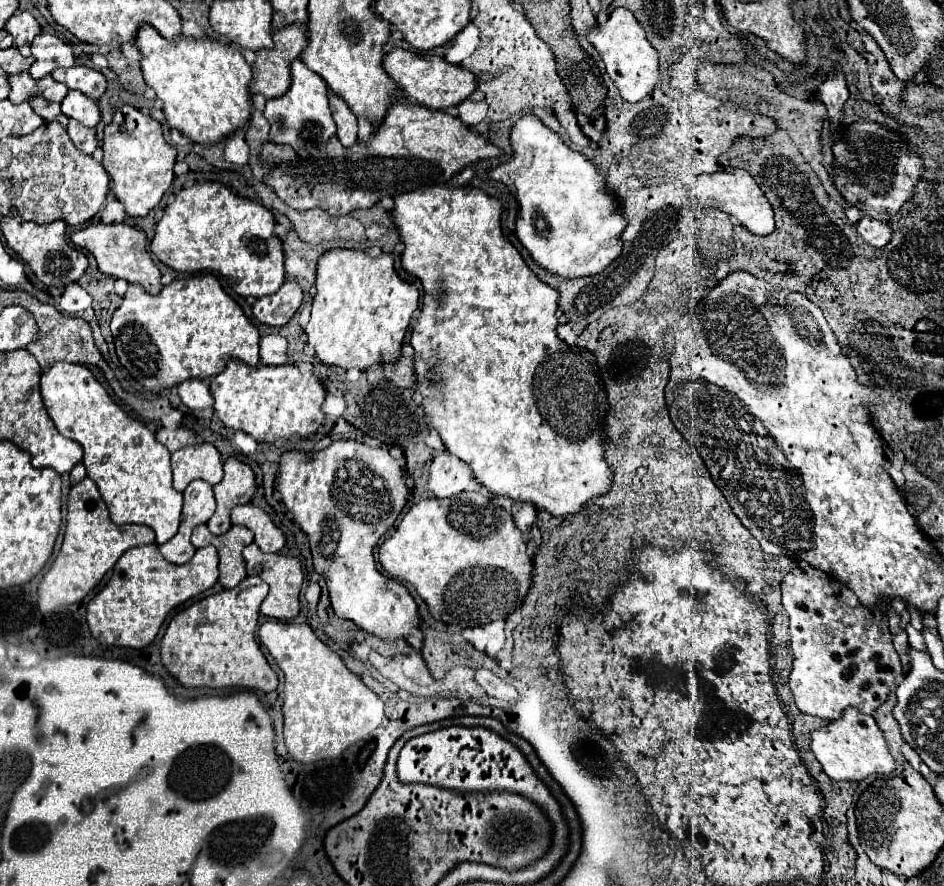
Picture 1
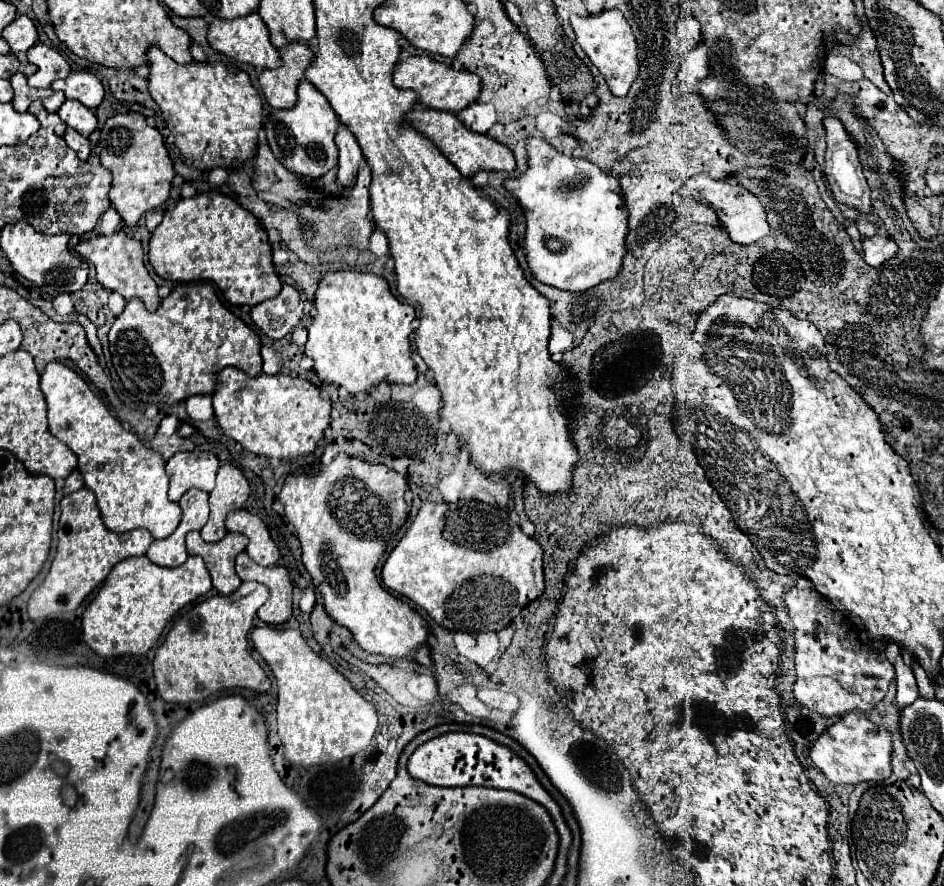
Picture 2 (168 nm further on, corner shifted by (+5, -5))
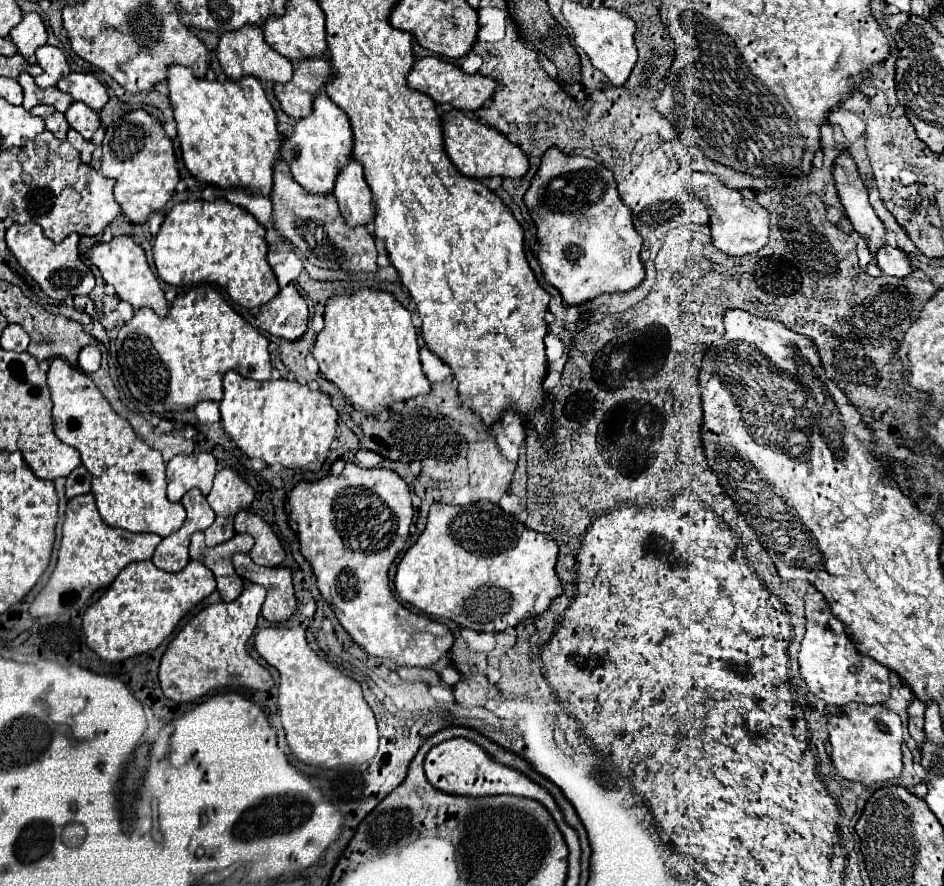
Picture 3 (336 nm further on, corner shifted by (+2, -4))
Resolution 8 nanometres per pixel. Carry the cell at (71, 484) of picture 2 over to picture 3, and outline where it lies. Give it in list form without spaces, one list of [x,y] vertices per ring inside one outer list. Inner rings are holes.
[[[77,466],[77,470],[73,470],[67,476],[67,486],[65,486],[65,496],[67,498],[75,498],[79,494],[87,494],[91,492],[91,474],[85,466]]]

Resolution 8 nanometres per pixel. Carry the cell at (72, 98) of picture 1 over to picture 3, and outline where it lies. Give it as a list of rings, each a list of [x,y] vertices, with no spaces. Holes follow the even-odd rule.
[[[73,102],[71,106],[69,106],[69,110],[65,112],[65,118],[67,118],[67,122],[69,122],[69,126],[73,128],[73,130],[77,130],[83,138],[87,138],[87,140],[91,140],[93,138],[93,134],[97,132],[97,128],[99,128],[99,116],[97,116],[97,112],[93,112],[89,106],[85,106],[83,102]]]

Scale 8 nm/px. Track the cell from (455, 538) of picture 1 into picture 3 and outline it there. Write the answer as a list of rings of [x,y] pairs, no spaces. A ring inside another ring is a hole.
[[[435,502],[429,510],[427,526],[419,540],[405,552],[397,566],[395,588],[401,600],[415,606],[419,612],[449,618],[463,628],[477,632],[503,632],[527,618],[543,614],[551,600],[563,594],[555,572],[559,548],[557,542],[535,530],[529,530],[515,516],[503,512],[491,502],[477,502],[475,506],[449,506]]]

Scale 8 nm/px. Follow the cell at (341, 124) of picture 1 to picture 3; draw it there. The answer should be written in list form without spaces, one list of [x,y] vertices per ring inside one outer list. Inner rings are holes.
[[[351,158],[351,162],[339,174],[335,184],[335,198],[347,226],[367,226],[373,220],[373,194],[363,178],[363,168],[355,158]]]

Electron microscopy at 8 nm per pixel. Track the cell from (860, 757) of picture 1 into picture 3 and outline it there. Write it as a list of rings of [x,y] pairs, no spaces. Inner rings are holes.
[[[849,704],[841,712],[833,714],[827,722],[829,742],[833,748],[831,760],[837,770],[847,780],[861,782],[871,786],[875,782],[893,780],[901,776],[901,742],[903,742],[903,726],[901,718],[883,704],[861,706]]]

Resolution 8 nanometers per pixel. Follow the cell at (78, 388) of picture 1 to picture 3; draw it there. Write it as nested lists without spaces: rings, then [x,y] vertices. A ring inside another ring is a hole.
[[[55,358],[49,364],[47,384],[53,398],[55,436],[71,444],[81,454],[83,466],[93,474],[93,496],[105,524],[129,532],[155,532],[161,538],[179,530],[185,522],[183,504],[167,500],[165,462],[161,452],[147,446],[123,420],[113,412],[93,380],[67,360]]]

